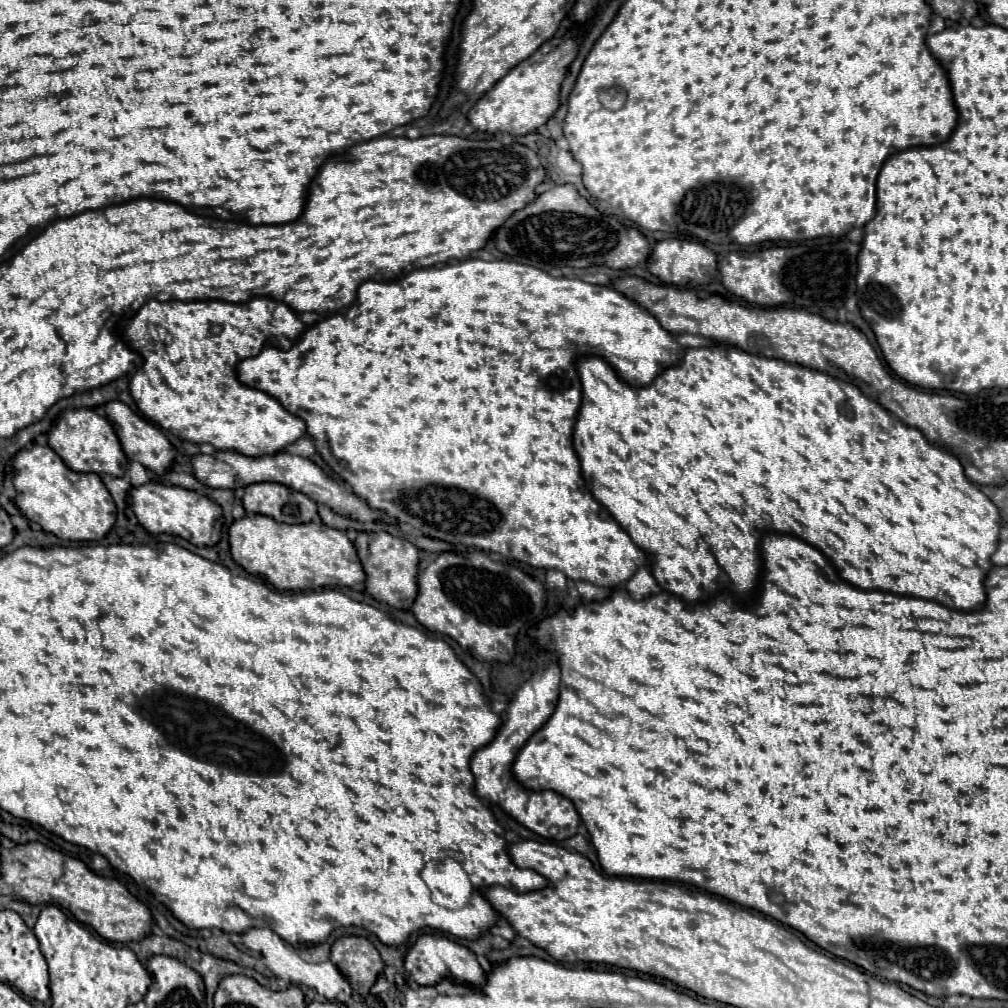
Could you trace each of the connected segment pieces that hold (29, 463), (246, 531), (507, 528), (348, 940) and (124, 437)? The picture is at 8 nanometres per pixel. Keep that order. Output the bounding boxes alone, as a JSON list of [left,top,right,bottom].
[[13,444,115,540],[229,514,365,592],[237,258,681,588],[331,936,383,996],[105,400,175,474]]

